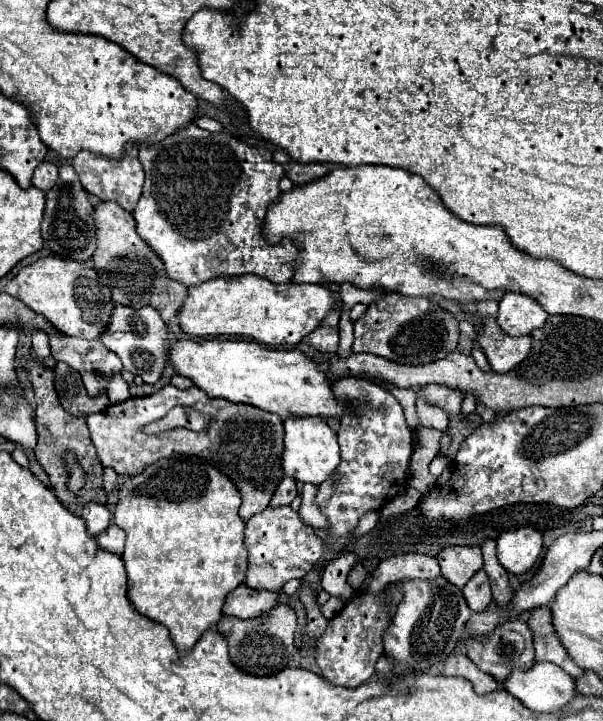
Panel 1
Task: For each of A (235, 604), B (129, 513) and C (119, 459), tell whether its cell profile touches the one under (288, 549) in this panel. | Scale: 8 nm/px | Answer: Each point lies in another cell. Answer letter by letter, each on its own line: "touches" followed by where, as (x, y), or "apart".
A: touches (260, 589)
B: touches (247, 552)
C: touches (257, 513)

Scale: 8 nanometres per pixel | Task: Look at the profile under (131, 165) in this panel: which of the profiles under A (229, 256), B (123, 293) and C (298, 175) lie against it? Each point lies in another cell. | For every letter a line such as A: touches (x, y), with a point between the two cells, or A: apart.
A: touches (144, 177)
B: touches (115, 203)
C: apart

